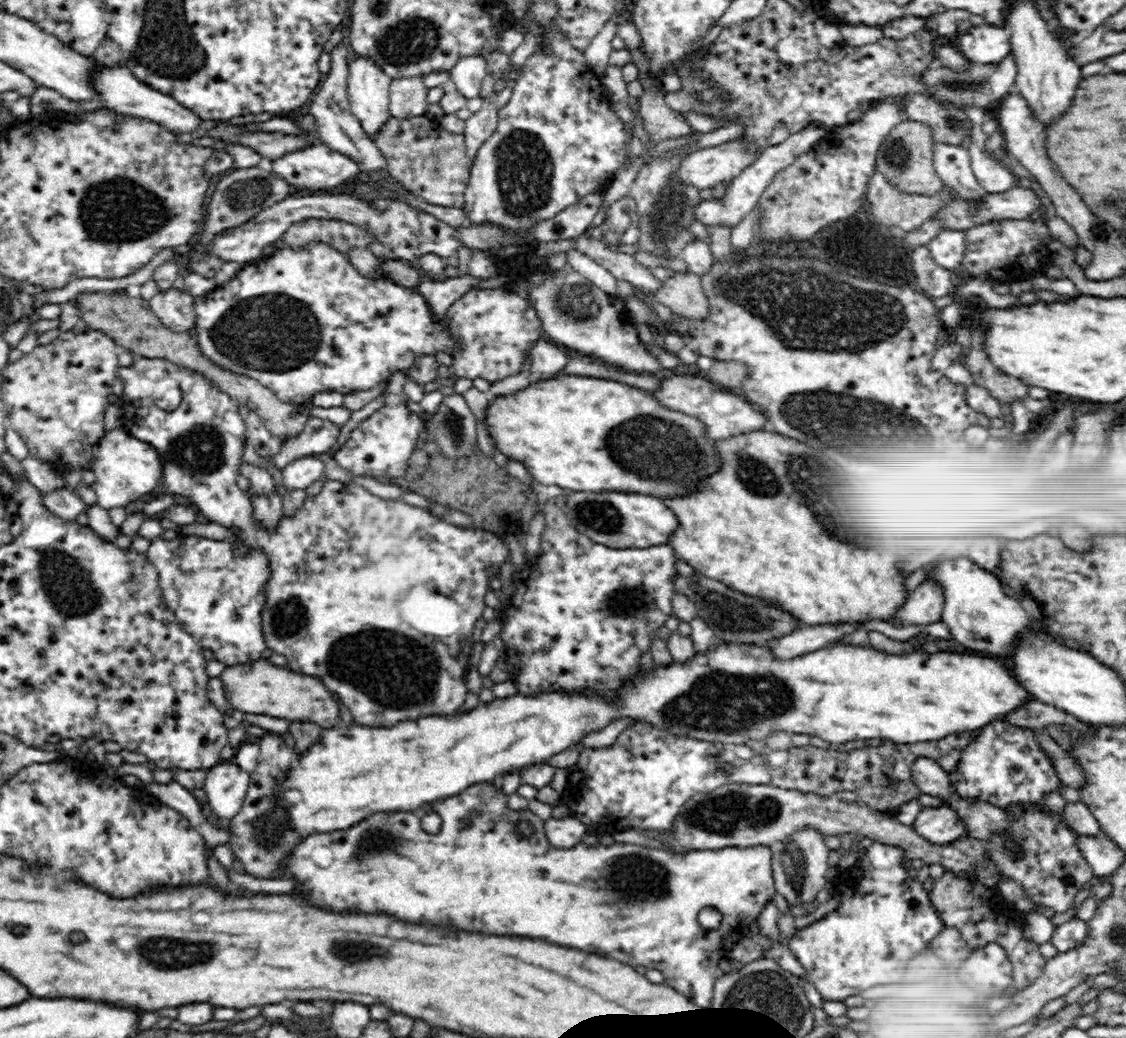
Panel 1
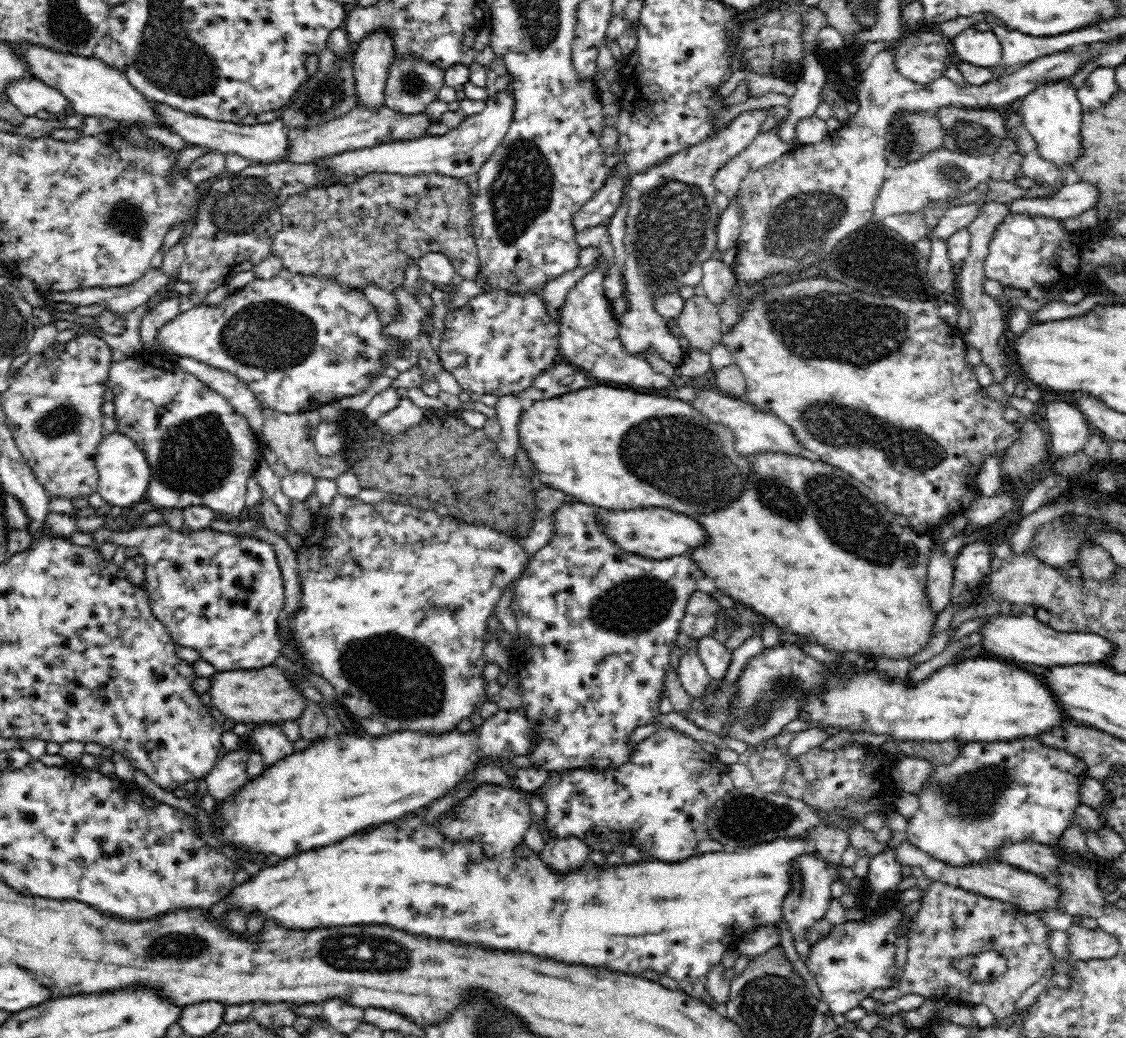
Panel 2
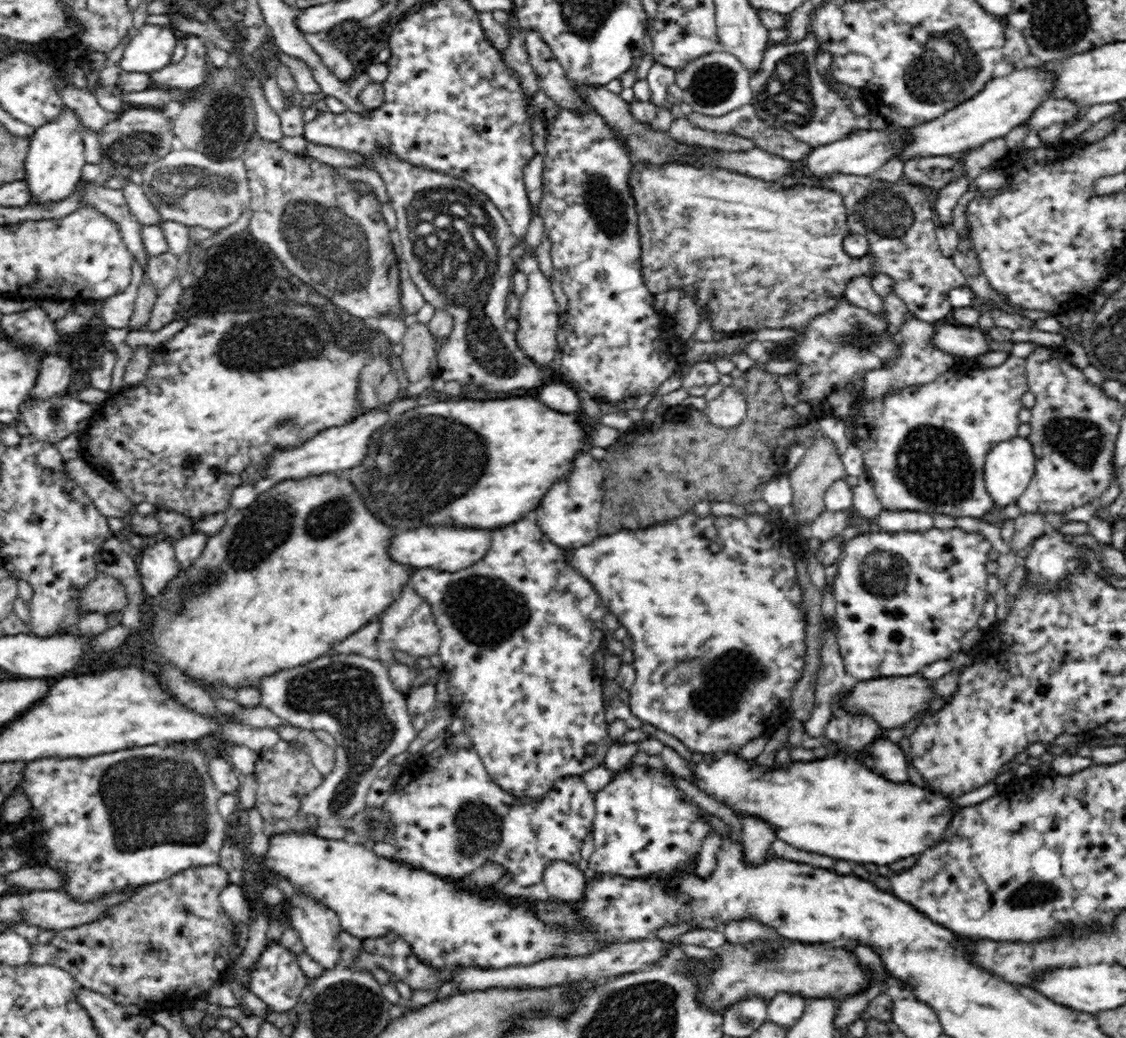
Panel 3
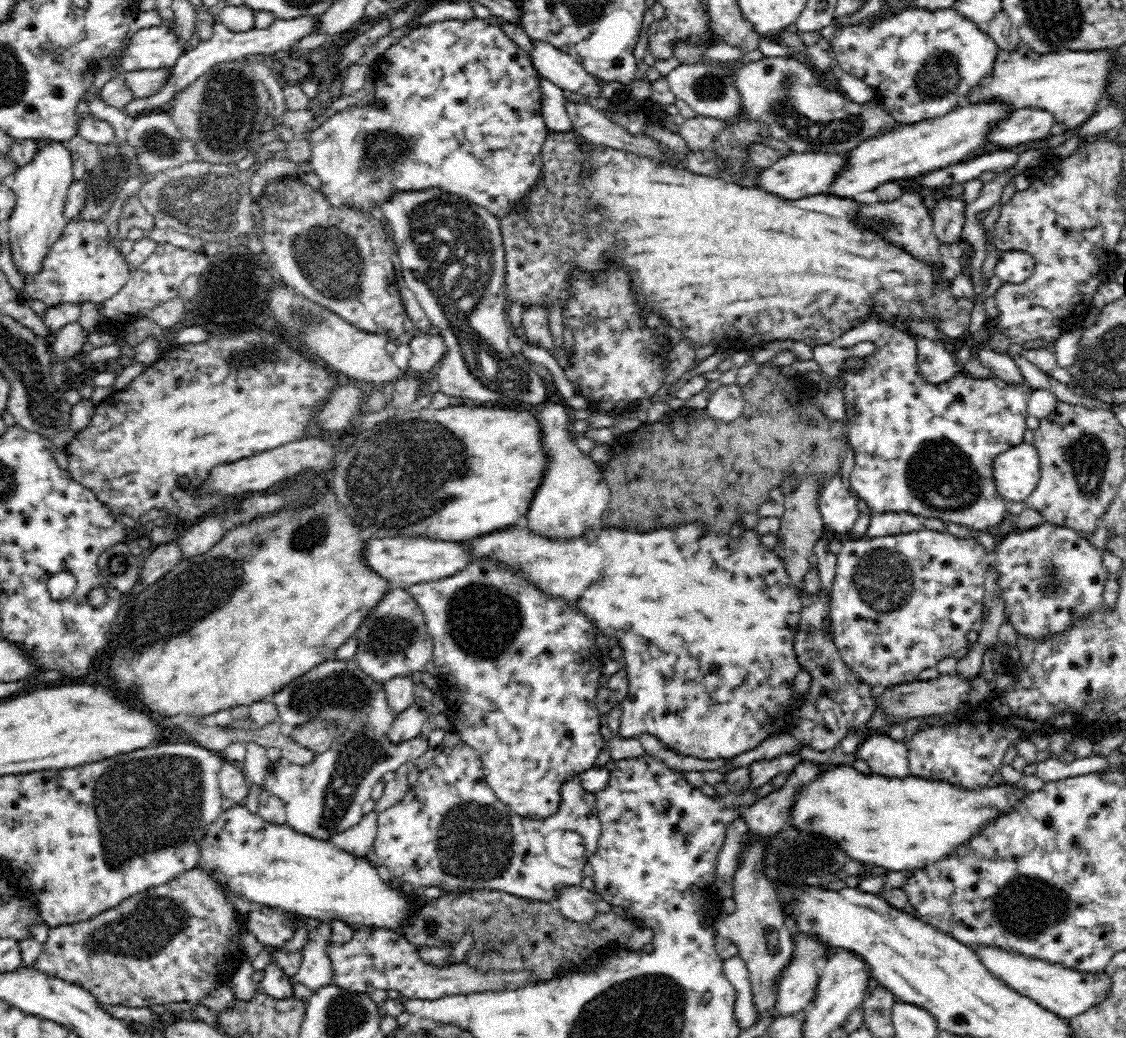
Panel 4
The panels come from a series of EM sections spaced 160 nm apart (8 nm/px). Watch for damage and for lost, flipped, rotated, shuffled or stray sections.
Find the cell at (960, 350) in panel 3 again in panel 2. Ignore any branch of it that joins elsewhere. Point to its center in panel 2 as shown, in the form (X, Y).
(300, 342)

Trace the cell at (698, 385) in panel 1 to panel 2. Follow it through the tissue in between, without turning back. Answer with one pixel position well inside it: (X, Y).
(757, 432)

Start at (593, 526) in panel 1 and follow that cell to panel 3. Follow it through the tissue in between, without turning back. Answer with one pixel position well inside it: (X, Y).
(446, 549)

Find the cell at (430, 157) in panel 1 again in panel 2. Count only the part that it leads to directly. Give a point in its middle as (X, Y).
(364, 128)

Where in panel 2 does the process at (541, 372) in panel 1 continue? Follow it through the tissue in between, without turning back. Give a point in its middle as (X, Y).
(560, 379)

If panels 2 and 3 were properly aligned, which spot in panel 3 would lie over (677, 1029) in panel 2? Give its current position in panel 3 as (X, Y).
(448, 1029)

